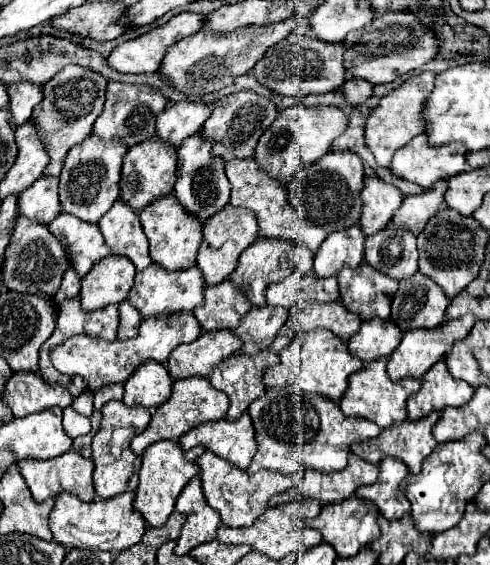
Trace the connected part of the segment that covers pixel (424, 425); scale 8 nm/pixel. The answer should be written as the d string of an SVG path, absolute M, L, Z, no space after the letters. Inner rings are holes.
M433 412L431 416L427 418L421 418L421 420L403 420L387 430L381 430L381 434L377 438L371 438L371 440L365 440L365 442L355 442L351 444L351 452L357 454L359 458L371 462L371 464L379 464L381 458L385 456L393 456L393 458L399 458L403 460L407 466L409 466L409 472L411 474L419 474L421 472L421 464L423 460L435 450L437 442L433 438L433 426L435 426L435 420L439 420L439 412Z

